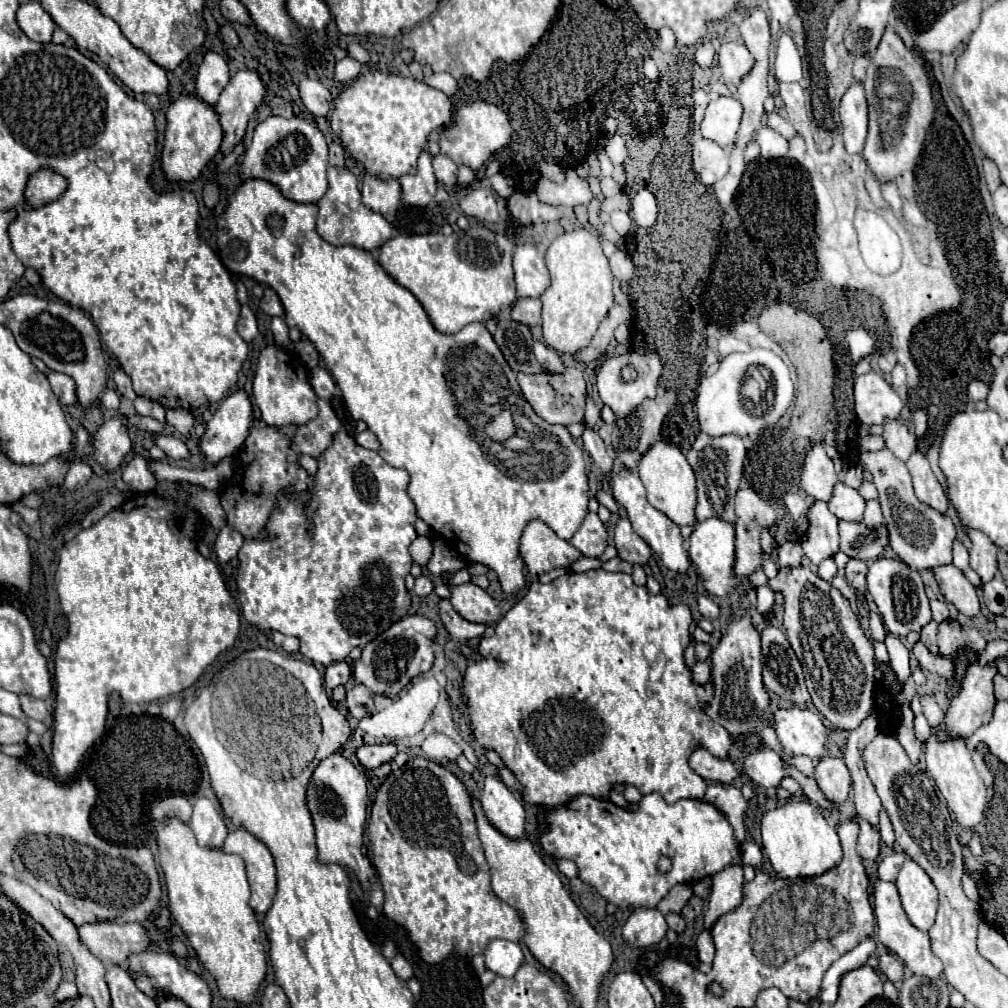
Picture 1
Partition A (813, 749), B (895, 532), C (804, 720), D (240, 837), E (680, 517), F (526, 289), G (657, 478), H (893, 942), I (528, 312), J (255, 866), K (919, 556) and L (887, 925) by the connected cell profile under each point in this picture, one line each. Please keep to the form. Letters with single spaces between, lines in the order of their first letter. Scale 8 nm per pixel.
A C
B K
D J
E G
F
H L
I

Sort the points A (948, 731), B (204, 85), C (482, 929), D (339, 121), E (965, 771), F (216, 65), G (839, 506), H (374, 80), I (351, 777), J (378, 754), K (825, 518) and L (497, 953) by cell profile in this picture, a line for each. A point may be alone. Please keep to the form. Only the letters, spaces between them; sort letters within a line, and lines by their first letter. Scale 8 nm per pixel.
A
B F
C
D H
E
G
I
J
K
L

